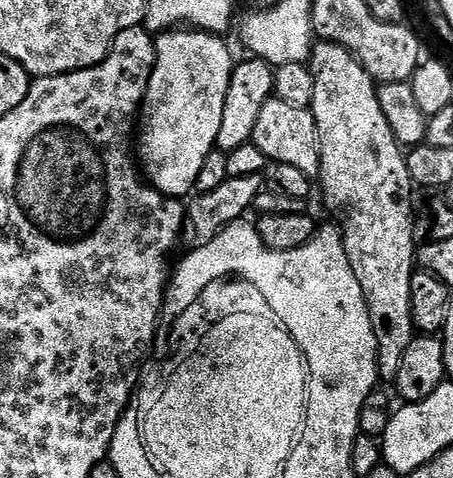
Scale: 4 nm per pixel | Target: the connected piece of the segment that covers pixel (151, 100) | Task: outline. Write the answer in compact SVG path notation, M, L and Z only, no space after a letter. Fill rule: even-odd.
M174 28L156 39L157 59L139 115L139 166L149 185L166 198L181 200L184 194L194 193L204 161L216 147L223 104L235 65L235 58L229 55L224 41L224 37L196 28Z

